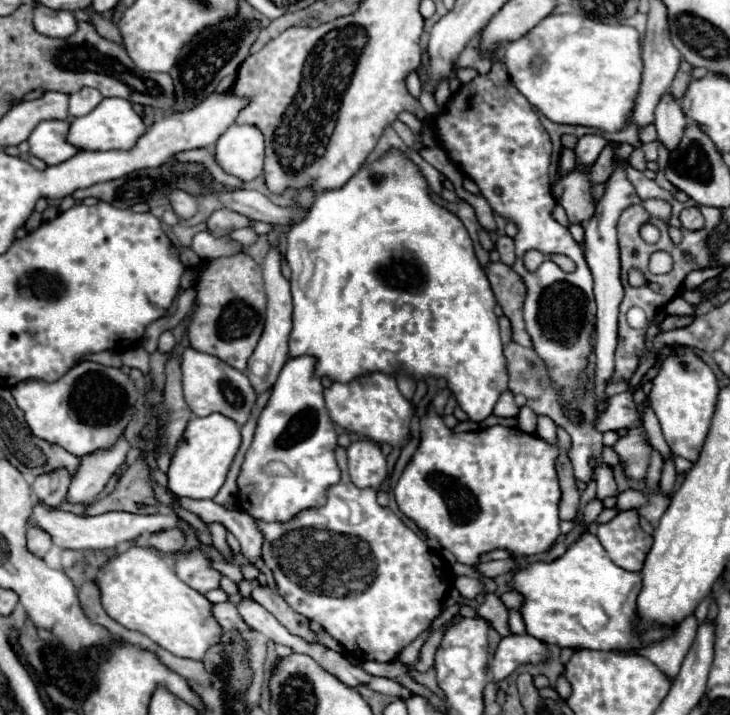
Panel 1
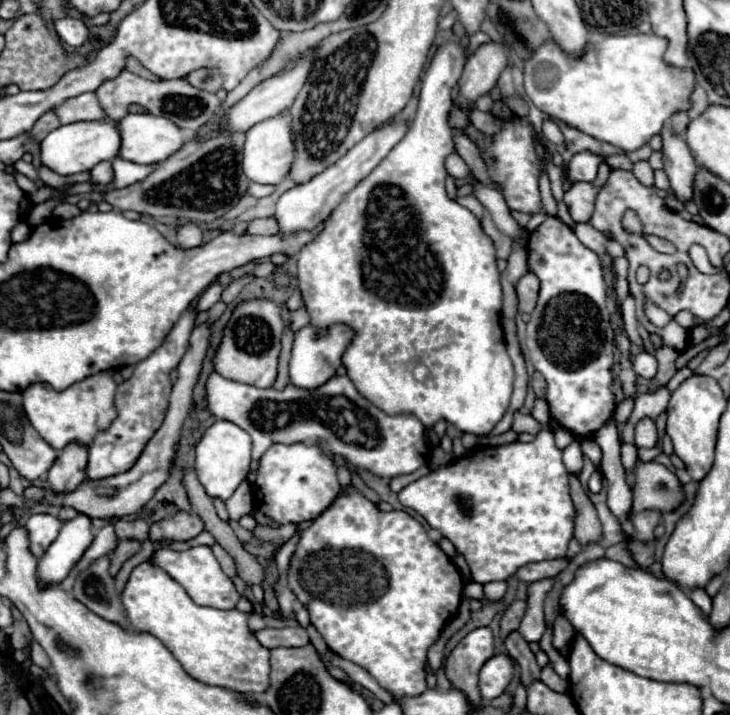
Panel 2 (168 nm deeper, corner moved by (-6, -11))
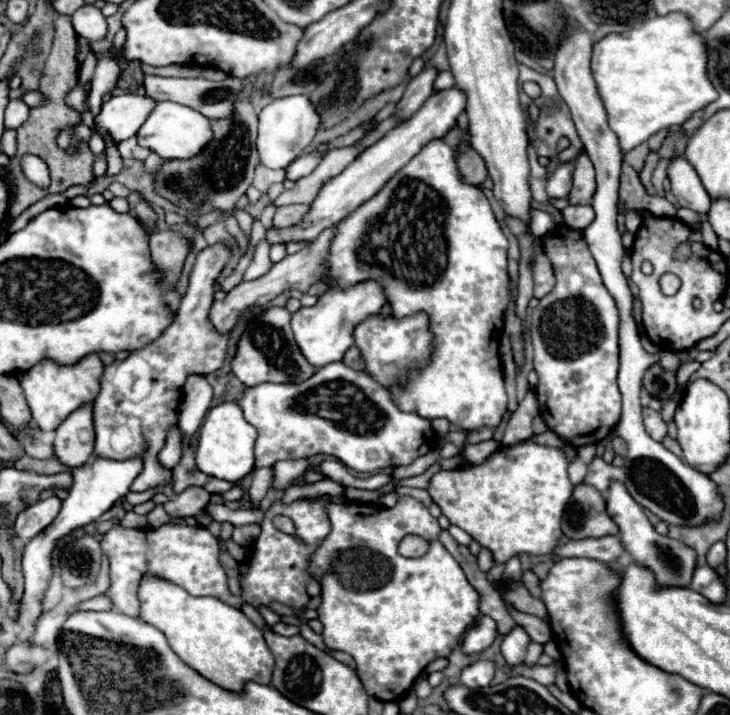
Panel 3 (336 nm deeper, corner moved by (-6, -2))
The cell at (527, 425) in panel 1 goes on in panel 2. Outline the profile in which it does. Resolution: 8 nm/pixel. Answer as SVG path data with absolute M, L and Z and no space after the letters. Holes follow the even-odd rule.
M519 411L513 415L513 427L517 433L531 433L531 435L537 435L541 431L541 423L537 419L533 419L531 415L521 415Z

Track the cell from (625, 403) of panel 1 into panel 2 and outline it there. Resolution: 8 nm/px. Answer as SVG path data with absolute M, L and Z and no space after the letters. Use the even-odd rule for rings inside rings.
M645 417L637 423L637 429L635 429L635 445L637 447L655 447L657 445L657 427L655 427L655 421Z

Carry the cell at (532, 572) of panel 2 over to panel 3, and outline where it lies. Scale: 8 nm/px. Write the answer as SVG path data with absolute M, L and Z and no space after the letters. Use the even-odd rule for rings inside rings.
M603 536L603 538L583 538L583 540L569 540L563 546L553 550L555 558L591 558L599 562L615 562L623 554L623 544L617 536Z

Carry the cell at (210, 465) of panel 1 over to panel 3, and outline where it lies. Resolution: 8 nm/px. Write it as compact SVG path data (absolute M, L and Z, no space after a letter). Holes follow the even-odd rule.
M225 402L209 410L205 422L199 430L199 446L197 446L197 468L211 476L227 482L237 482L245 478L253 470L253 444L257 438L257 430L243 418L237 402Z

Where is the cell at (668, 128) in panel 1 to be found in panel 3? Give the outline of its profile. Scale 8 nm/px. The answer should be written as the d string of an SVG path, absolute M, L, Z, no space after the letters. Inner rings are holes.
M677 156L677 158L669 160L667 178L671 182L671 194L675 196L679 206L691 208L695 212L709 210L711 198L709 198L707 190L703 190L703 184L699 182L695 168L687 162L685 156Z

